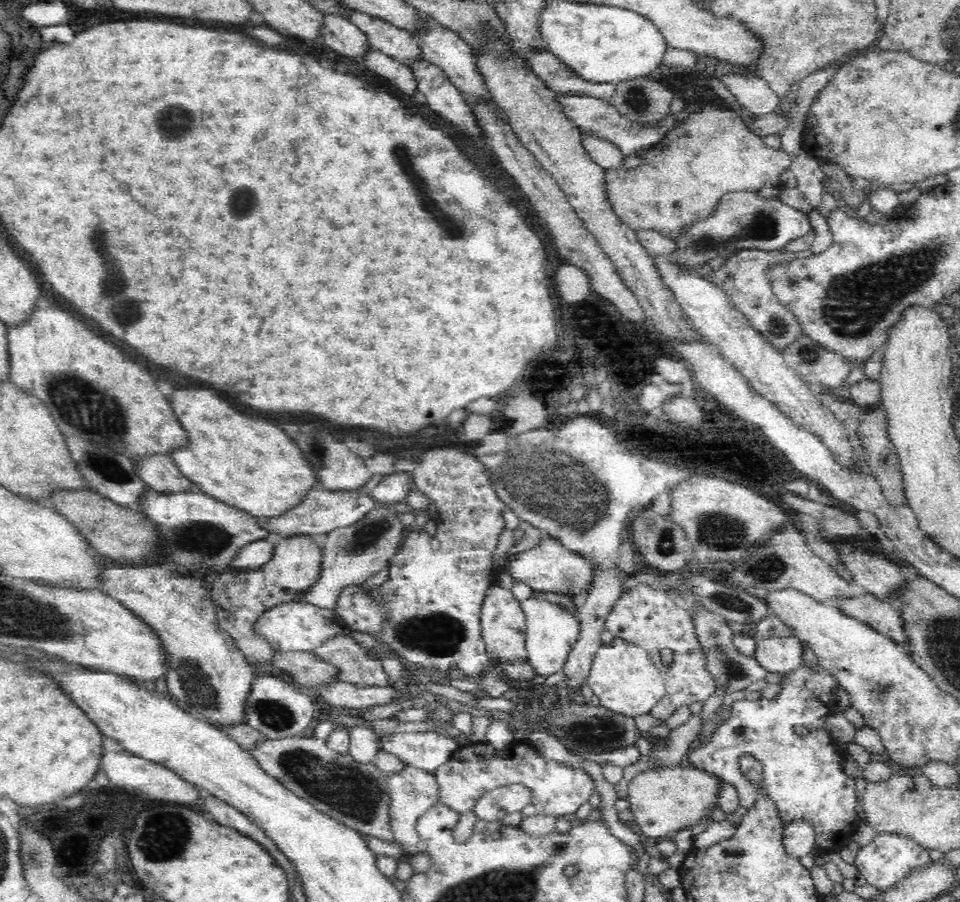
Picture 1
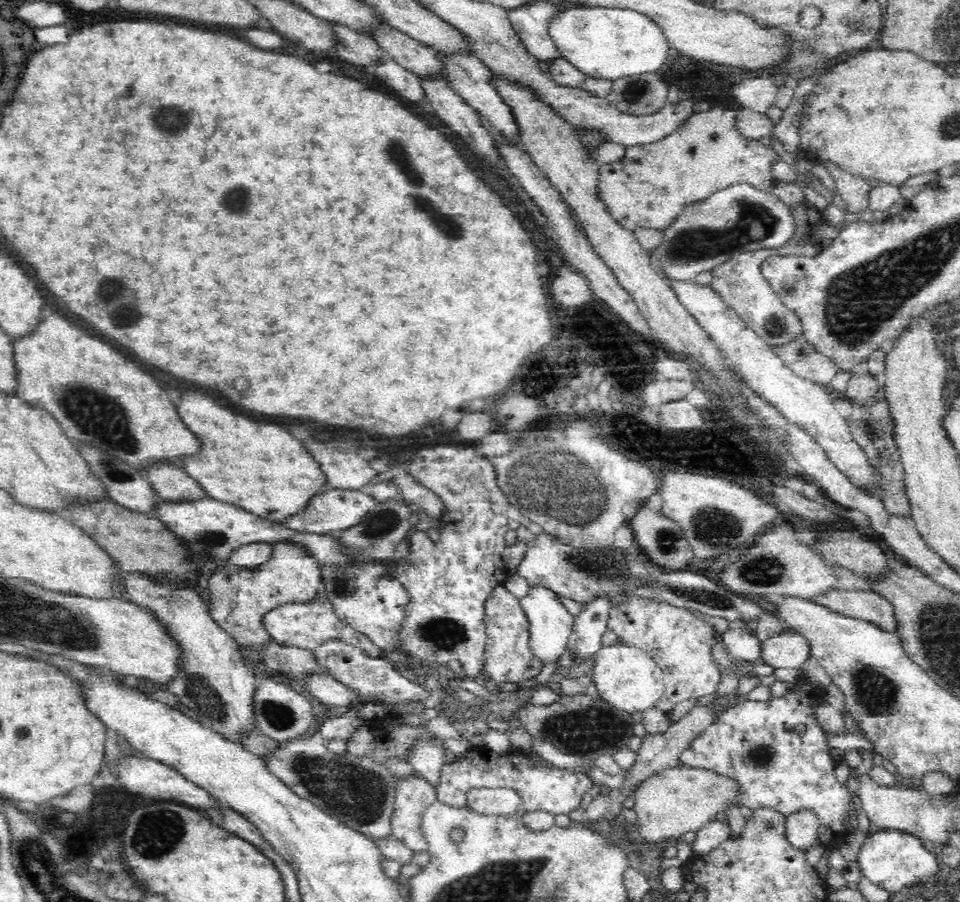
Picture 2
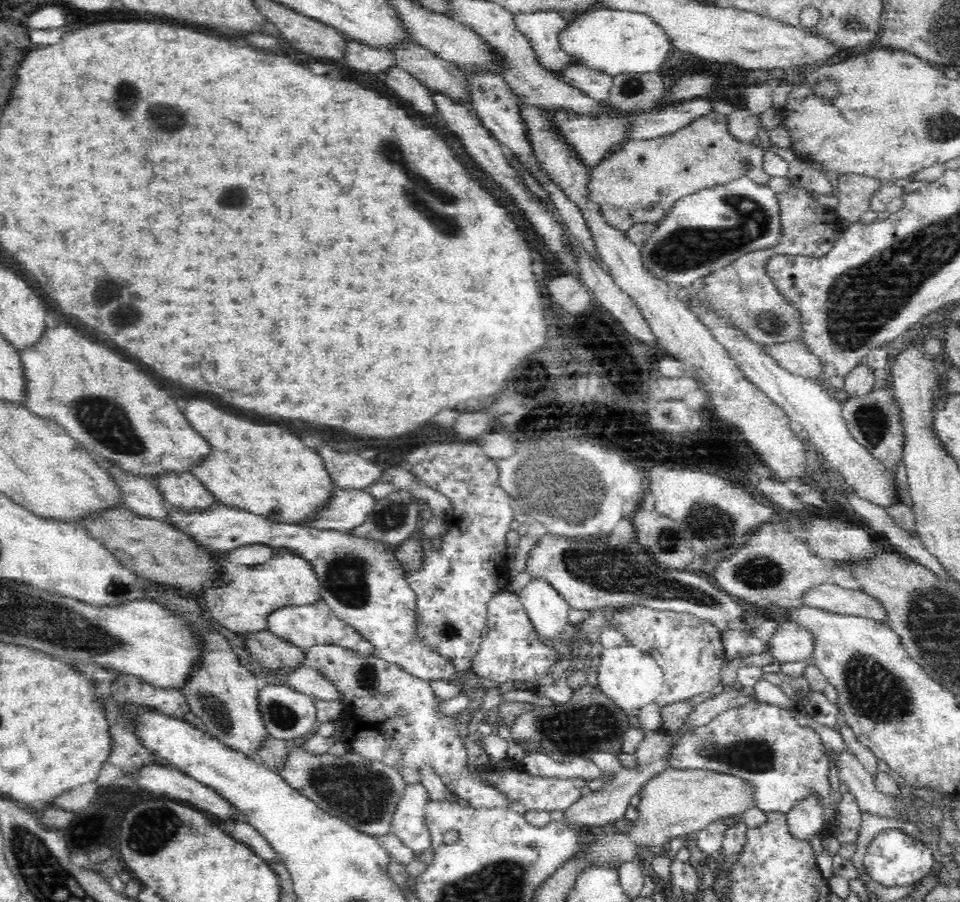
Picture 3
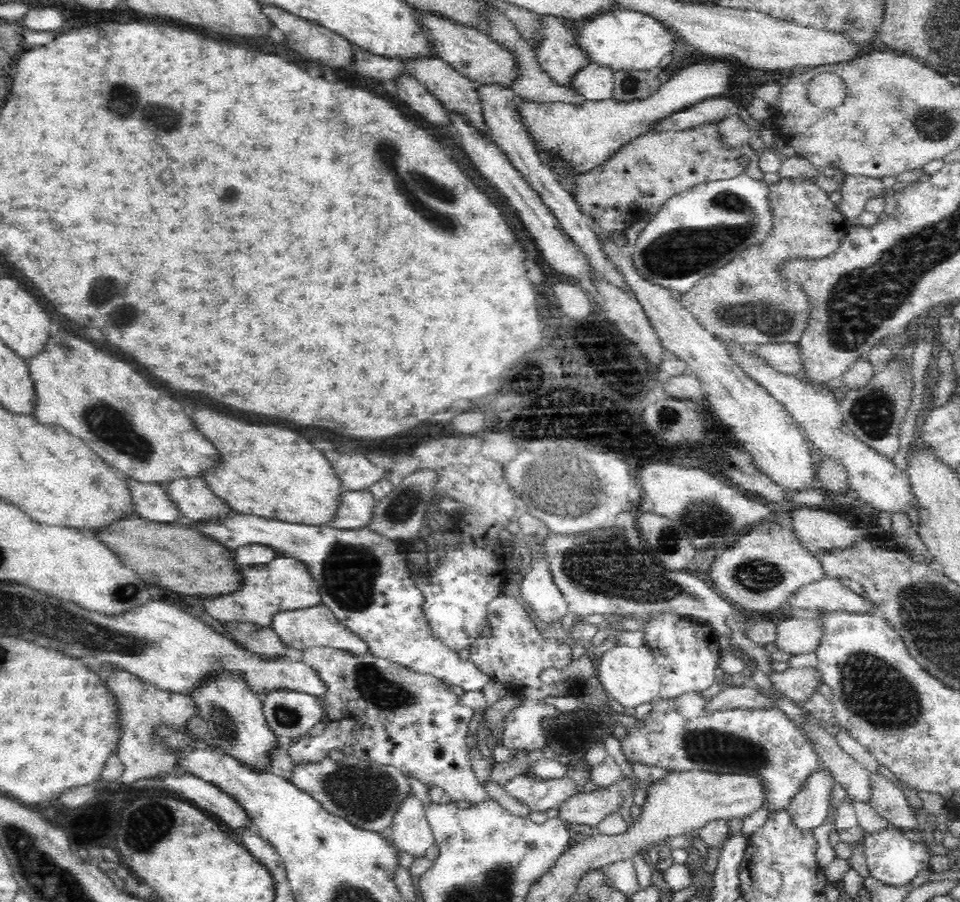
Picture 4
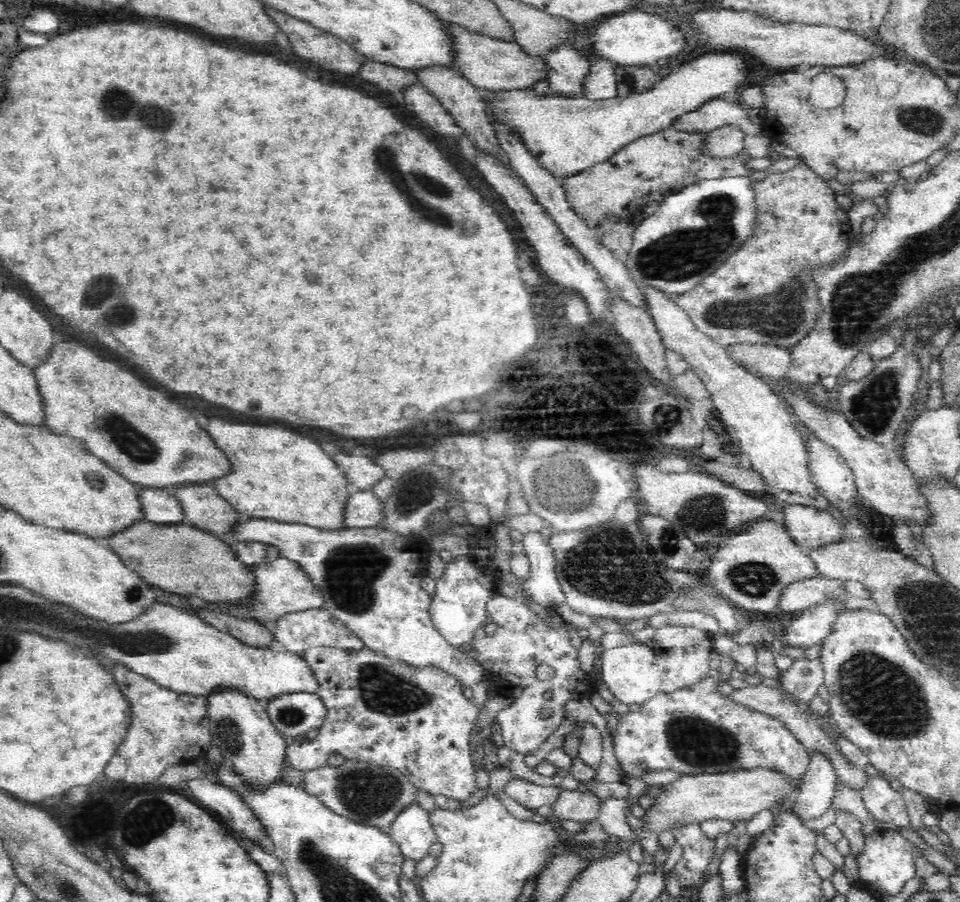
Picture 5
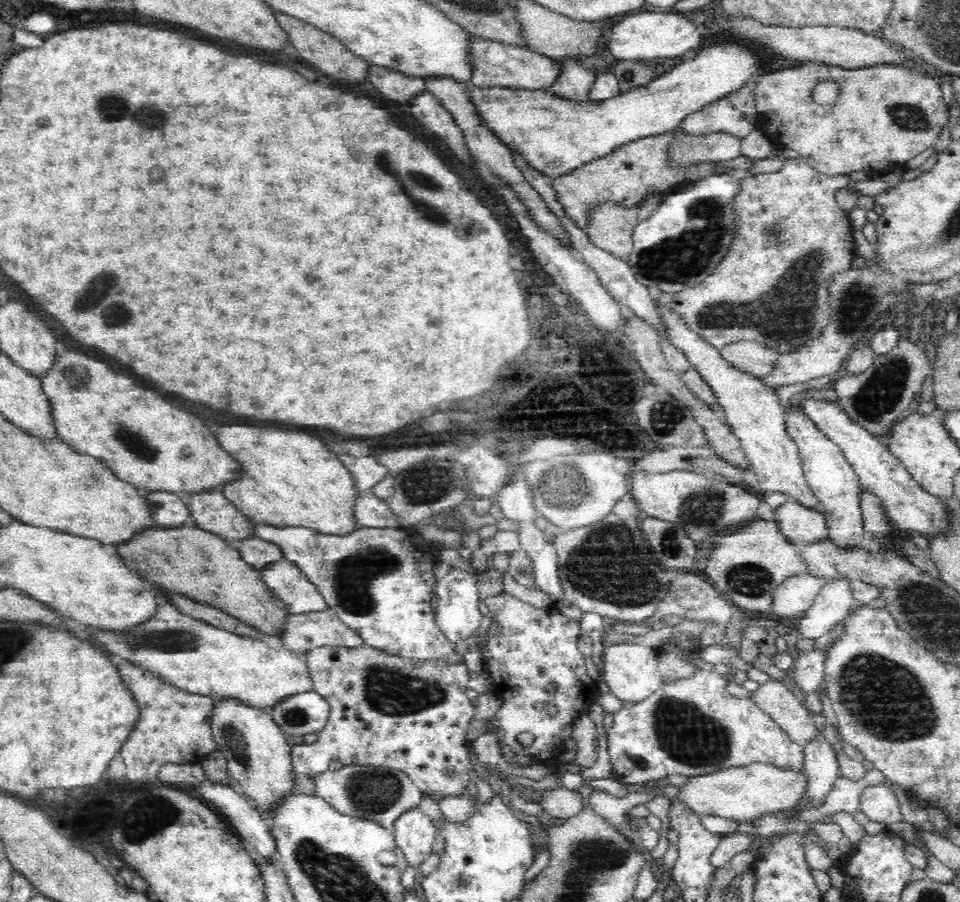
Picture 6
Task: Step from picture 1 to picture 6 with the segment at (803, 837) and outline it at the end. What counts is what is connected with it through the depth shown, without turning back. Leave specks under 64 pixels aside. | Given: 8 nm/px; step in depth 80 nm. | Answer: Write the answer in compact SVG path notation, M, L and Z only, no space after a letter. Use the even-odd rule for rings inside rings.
M820 730L814 738L803 746L805 761L802 771L808 775L809 791L806 792L805 804L808 807L821 805L839 776L838 756L826 734Z

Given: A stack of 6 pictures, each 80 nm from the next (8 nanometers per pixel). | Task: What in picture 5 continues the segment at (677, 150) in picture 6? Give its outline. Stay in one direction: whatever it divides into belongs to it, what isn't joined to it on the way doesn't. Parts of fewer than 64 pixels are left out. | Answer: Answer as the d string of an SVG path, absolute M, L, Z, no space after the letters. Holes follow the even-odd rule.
M722 126L706 135L700 151L712 159L734 159L743 154L744 133L736 127Z

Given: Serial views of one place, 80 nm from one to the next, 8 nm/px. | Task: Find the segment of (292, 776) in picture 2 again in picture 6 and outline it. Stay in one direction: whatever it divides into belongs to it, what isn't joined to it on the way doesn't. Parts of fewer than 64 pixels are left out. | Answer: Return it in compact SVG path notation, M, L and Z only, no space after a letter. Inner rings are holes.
M343 766L314 776L316 795L346 815L368 818L392 830L398 817L420 806L423 791L401 770L382 767Z

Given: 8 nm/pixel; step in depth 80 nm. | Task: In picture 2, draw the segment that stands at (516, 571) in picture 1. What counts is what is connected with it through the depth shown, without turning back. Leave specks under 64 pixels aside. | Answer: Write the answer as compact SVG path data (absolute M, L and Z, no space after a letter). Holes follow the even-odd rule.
M544 532L536 536L536 545L529 546L517 572L530 586L544 585L558 596L570 598L585 608L602 598L610 598L610 601L620 603L636 597L690 612L700 612L706 616L716 616L729 623L734 621L747 623L752 619L758 619L764 612L756 601L732 593L706 575L688 570L673 571L657 565L646 555L644 547L637 542L630 550L606 546L574 547ZM632 558L639 558L639 561Z

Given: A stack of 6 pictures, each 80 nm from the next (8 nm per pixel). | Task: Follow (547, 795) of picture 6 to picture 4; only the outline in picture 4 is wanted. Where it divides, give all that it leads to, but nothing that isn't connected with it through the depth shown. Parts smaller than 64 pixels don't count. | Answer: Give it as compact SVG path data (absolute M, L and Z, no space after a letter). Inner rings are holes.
M623 775L618 782L597 791L578 790L557 808L557 816L566 824L596 826L609 812L622 808L633 788L632 780Z

